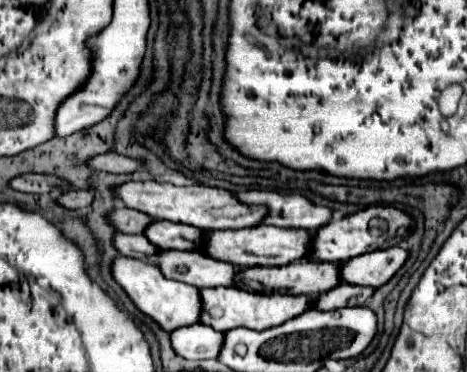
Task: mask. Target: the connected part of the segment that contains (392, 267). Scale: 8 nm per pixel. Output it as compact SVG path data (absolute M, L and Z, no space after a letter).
M404 248L376 250L344 262L340 274L342 280L348 284L380 288L406 264L406 260L408 260L408 250Z

